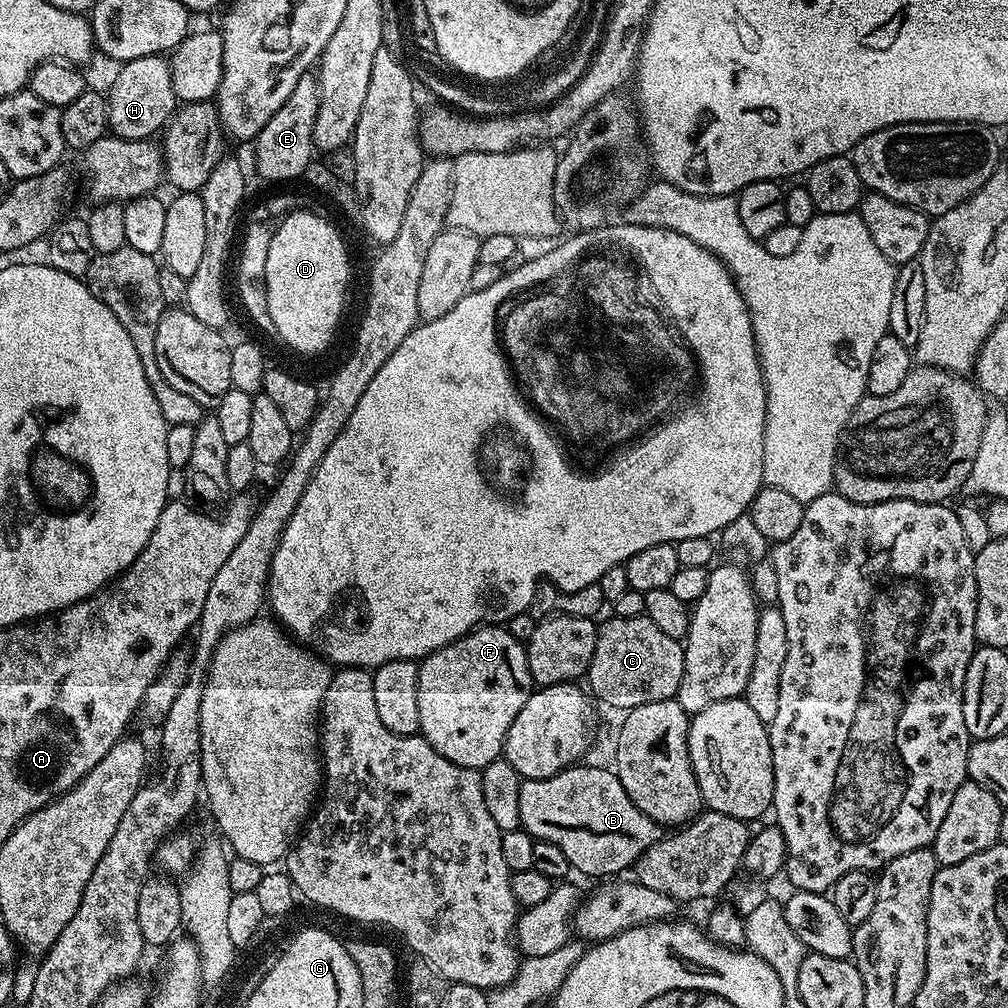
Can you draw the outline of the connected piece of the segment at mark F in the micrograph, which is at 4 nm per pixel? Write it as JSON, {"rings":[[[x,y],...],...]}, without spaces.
{"rings":[[[481,626],[423,657],[418,667],[419,735],[430,742],[442,758],[450,758],[450,762],[458,766],[482,770],[490,762],[501,759],[510,722],[518,718],[518,710],[526,706],[526,698],[534,691],[525,645],[515,640],[507,627]]]}

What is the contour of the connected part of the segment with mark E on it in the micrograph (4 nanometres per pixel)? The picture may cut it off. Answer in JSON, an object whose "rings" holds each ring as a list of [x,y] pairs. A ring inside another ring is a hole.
{"rings":[[[305,74],[298,82],[294,94],[282,102],[282,110],[262,126],[256,136],[256,168],[264,180],[297,180],[302,177],[308,163],[314,160],[312,143],[312,127],[318,114],[318,94],[316,93],[316,77]]]}

